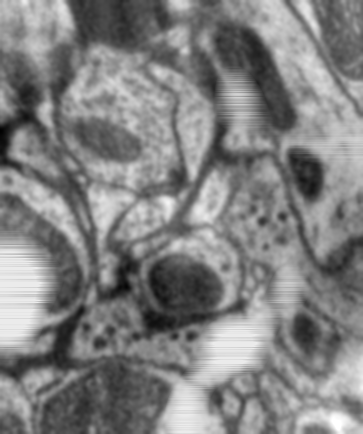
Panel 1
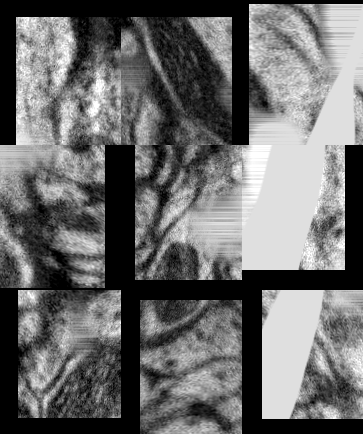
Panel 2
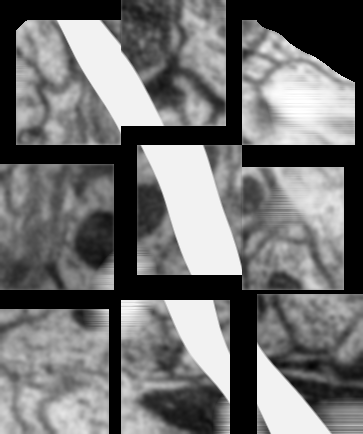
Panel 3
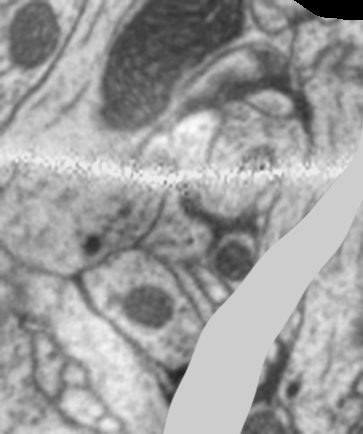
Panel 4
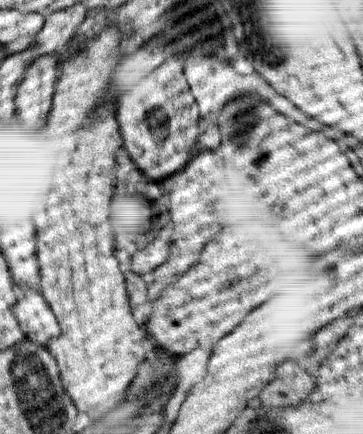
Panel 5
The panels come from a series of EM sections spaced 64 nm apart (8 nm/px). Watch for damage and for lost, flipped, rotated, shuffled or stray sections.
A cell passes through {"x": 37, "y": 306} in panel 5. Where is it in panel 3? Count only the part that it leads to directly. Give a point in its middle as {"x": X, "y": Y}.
{"x": 254, "y": 67}

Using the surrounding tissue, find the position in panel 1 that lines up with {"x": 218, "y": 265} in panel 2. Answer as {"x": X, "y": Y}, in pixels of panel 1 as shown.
{"x": 250, "y": 293}

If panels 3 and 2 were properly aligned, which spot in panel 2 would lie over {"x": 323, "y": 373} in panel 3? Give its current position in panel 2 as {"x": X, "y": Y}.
{"x": 144, "y": 54}

